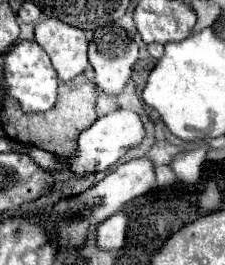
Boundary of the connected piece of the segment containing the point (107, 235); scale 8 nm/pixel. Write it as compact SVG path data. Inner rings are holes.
M115 213L97 227L97 243L103 249L121 249L127 235L127 215Z

